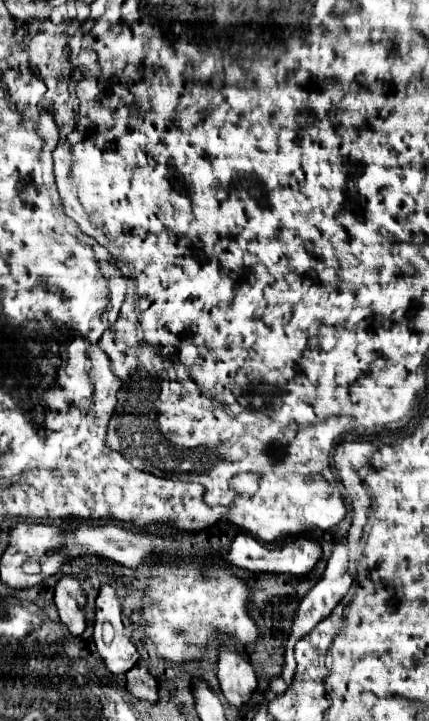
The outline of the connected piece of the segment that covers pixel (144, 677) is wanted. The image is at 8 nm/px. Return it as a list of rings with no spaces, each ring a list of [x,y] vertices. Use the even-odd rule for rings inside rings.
[[[136,665],[126,673],[126,687],[136,699],[144,699],[150,703],[158,701],[156,679],[148,673],[148,669],[144,665]]]

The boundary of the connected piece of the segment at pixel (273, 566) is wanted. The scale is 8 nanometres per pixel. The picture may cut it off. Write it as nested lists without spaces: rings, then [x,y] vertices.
[[[240,533],[234,539],[234,545],[230,547],[230,551],[224,555],[224,559],[230,565],[254,571],[254,573],[292,573],[292,575],[306,575],[308,571],[312,571],[312,567],[318,563],[318,559],[322,557],[322,547],[320,543],[312,541],[312,539],[292,539],[288,543],[282,545],[282,549],[266,549],[262,543],[258,543],[252,535]]]

